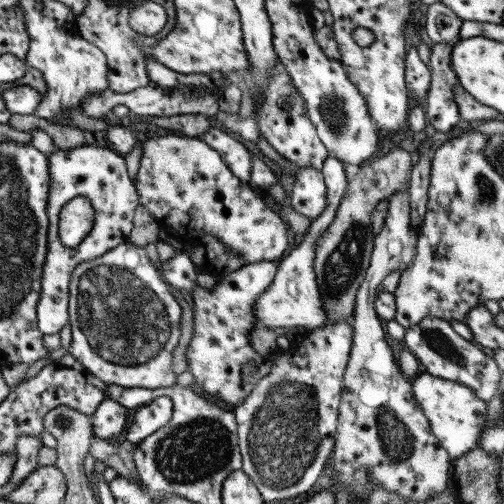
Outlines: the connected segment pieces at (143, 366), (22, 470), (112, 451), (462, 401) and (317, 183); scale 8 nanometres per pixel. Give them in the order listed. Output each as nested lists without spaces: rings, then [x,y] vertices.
[[[130,242],[120,244],[99,258],[82,262],[72,273],[69,287],[69,325],[72,330],[69,354],[96,378],[108,385],[124,388],[168,388],[174,386],[177,375],[172,371],[172,352],[180,340],[182,308],[170,288],[192,292],[198,273],[183,251],[169,262],[156,267],[145,248]]]
[[[22,435],[16,441],[17,461],[8,483],[19,485],[25,478],[34,472],[38,466],[38,452],[43,442],[34,435]]]
[[[93,439],[89,452],[93,458],[101,460],[108,467],[112,467],[119,474],[128,480],[139,480],[139,472],[136,471],[133,461],[132,451],[135,444],[125,442],[125,439],[119,440],[116,446],[113,442],[104,439]]]
[[[424,371],[411,382],[415,399],[428,417],[434,436],[438,437],[441,445],[448,451],[450,459],[460,458],[479,446],[487,424],[487,401],[480,400],[467,386],[436,378]]]
[[[305,166],[300,168],[294,179],[292,208],[314,221],[324,212],[327,205],[327,188],[323,174],[316,168]]]

